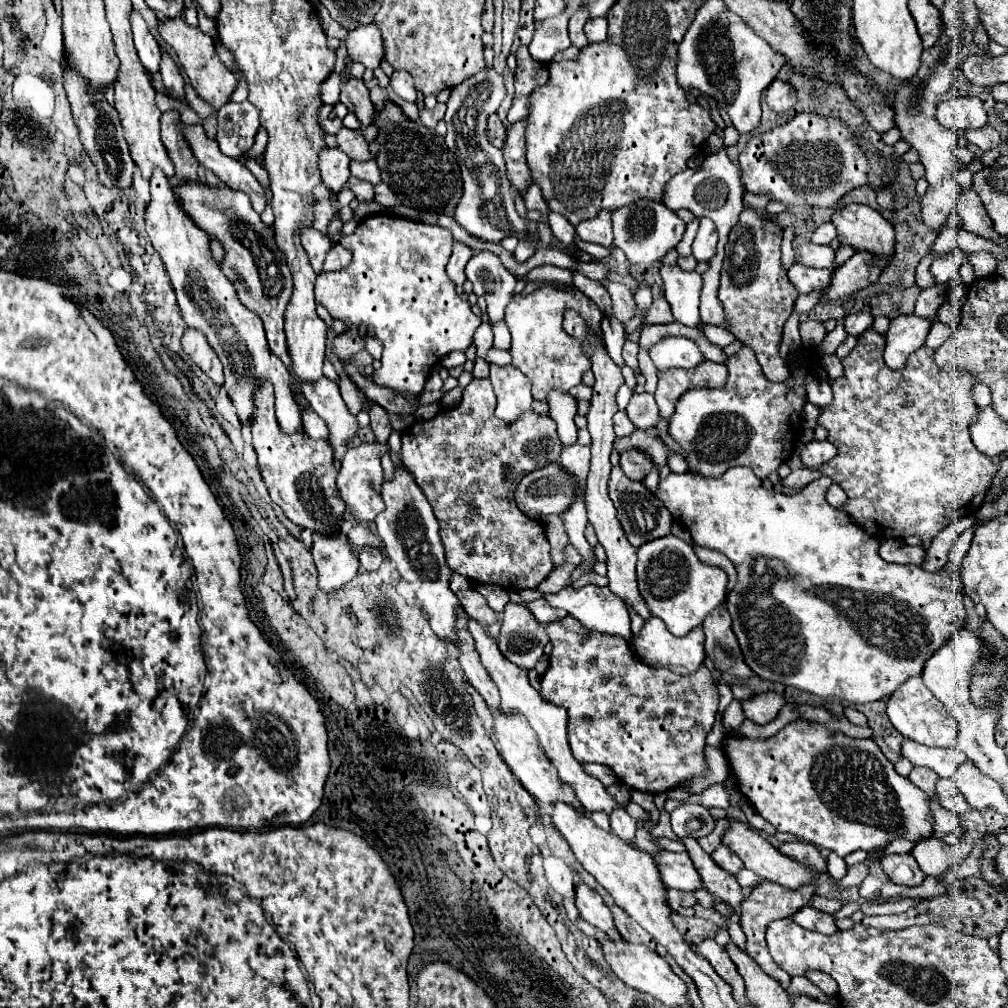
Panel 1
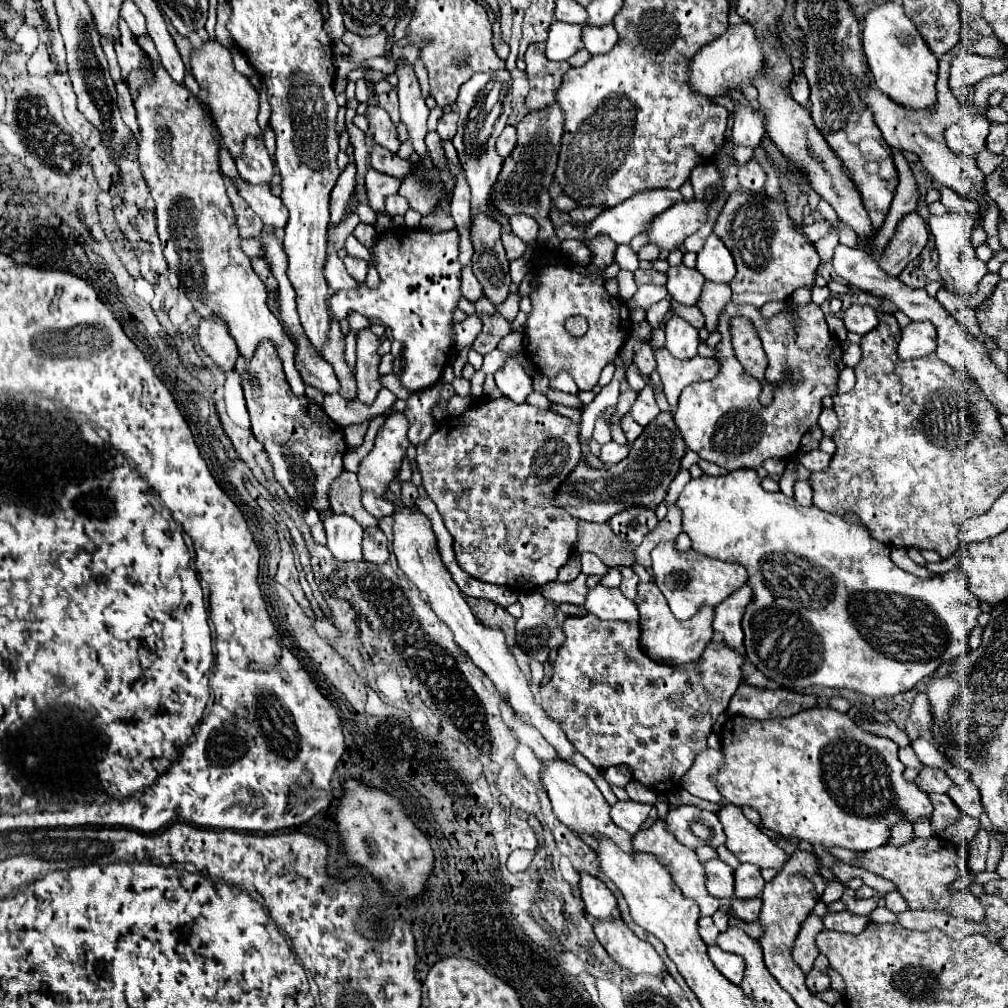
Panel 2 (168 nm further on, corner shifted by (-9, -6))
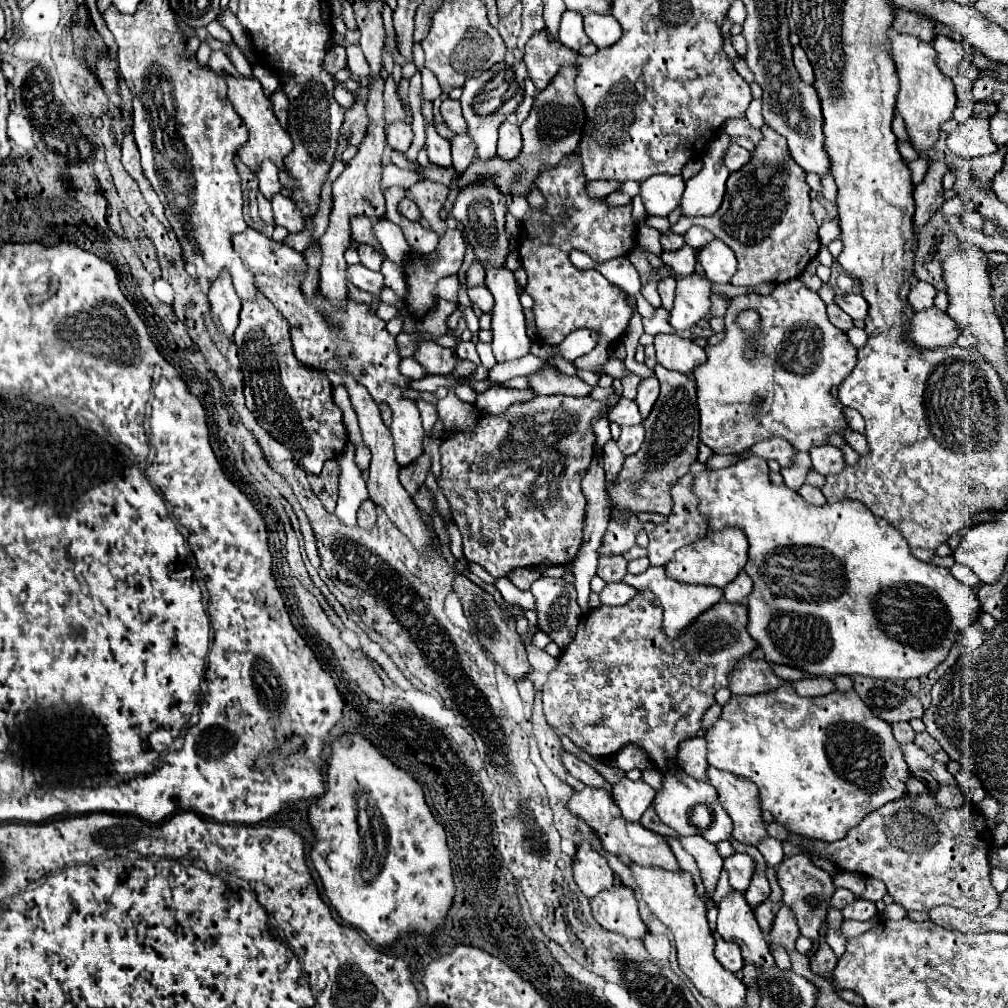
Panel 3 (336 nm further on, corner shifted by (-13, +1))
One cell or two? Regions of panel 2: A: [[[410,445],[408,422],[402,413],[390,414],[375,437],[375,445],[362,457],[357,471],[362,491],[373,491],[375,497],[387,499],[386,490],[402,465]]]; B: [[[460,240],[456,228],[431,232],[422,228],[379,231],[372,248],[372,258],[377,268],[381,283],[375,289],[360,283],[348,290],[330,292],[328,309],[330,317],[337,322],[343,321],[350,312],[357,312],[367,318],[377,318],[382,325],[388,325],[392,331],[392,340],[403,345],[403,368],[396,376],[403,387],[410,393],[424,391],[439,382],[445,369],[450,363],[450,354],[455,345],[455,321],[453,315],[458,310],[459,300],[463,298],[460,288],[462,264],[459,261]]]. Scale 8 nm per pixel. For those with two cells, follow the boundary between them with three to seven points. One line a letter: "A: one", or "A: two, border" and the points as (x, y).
A: one
B: one

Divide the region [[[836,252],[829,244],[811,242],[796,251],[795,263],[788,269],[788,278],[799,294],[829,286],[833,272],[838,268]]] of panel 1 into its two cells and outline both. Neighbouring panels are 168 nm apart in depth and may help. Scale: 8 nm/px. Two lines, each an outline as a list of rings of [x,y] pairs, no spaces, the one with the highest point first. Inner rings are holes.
[[[809,243],[801,246],[795,255],[795,262],[818,269],[830,269],[835,272],[838,268],[836,252],[829,244],[821,245]]]
[[[795,262],[788,269],[788,278],[797,287],[799,294],[810,293],[829,286],[833,272],[830,269],[805,267],[805,265]]]

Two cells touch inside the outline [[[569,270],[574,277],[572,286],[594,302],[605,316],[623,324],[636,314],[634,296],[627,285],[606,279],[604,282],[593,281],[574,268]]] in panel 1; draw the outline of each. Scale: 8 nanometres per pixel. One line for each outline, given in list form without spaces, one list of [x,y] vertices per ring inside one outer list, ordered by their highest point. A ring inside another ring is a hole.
[[[569,269],[572,271],[573,287],[576,287],[578,291],[581,291],[588,297],[598,308],[603,311],[603,314],[609,318],[612,318],[612,302],[608,291],[602,286],[602,282],[593,281],[585,277],[580,271],[576,269]]]
[[[604,280],[602,286],[608,291],[612,302],[612,318],[617,319],[622,324],[628,322],[636,314],[636,304],[632,291],[627,285],[622,283]]]

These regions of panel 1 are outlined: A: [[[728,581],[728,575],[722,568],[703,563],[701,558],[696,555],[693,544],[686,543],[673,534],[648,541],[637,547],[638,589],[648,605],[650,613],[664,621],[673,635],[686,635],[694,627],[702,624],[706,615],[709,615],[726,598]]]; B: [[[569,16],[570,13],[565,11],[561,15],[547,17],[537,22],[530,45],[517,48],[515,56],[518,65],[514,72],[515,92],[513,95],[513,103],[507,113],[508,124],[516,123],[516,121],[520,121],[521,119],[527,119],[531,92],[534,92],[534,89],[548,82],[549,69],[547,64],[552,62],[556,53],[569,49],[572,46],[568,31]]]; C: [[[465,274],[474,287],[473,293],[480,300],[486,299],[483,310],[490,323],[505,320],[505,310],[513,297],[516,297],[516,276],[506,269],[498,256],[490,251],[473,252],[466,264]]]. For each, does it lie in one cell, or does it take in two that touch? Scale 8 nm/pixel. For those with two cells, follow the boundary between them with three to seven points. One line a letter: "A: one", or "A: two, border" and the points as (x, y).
A: one
B: two, border (528, 46), (529, 53), (536, 60), (547, 63)
C: one

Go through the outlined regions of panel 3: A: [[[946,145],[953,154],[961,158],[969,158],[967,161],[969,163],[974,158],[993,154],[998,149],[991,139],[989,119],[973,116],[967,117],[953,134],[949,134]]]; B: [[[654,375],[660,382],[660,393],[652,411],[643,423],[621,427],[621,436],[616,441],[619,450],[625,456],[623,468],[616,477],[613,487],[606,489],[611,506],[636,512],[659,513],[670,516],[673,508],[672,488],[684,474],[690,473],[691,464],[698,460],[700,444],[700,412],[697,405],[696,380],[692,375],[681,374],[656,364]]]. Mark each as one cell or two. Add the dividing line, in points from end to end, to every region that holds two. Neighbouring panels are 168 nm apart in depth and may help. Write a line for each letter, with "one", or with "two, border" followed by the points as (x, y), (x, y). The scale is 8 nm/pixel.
A: one
B: two, border (642, 423), (645, 432), (640, 448), (625, 457)

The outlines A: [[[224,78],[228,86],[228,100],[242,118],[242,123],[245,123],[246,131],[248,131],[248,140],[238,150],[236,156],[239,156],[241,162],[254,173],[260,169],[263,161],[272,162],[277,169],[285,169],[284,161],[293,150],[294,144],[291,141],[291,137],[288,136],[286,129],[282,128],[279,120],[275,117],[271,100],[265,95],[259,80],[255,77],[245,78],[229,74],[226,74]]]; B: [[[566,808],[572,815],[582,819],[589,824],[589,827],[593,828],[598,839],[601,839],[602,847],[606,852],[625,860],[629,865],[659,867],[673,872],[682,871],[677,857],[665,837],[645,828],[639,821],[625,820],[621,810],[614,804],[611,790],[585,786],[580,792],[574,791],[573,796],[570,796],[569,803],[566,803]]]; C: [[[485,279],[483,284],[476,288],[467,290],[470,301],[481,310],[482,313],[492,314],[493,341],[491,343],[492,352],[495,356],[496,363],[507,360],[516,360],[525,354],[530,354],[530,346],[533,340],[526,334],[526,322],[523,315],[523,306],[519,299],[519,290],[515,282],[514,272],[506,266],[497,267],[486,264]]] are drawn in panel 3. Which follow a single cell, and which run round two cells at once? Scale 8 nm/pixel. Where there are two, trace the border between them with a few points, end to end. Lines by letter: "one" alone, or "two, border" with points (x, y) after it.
A: one
B: one
C: two, border (483, 284), (493, 298), (492, 313)

